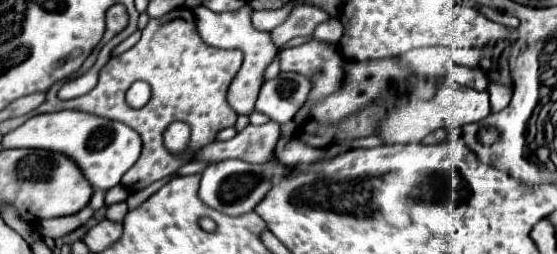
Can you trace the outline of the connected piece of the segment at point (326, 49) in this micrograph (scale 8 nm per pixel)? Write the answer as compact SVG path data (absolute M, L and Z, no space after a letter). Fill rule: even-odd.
M310 41L306 45L280 51L280 71L296 71L312 79L314 87L306 105L334 93L344 77L338 47L324 41Z

